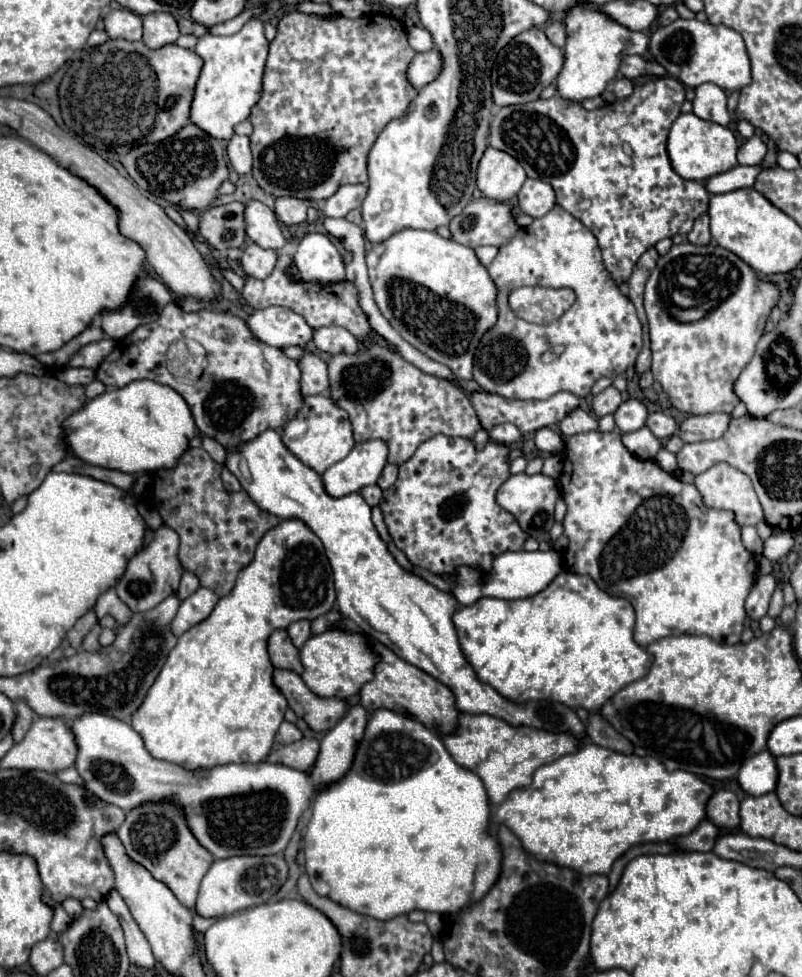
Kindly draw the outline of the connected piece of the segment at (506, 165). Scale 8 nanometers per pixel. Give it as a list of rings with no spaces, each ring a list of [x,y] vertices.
[[[487,147],[477,169],[477,189],[483,197],[507,203],[519,193],[525,179],[525,169],[511,155]]]

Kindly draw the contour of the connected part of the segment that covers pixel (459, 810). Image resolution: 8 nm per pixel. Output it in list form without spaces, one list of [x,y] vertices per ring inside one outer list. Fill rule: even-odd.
[[[377,709],[369,715],[365,735],[357,743],[357,751],[355,751],[355,759],[353,759],[351,769],[339,781],[327,785],[325,789],[319,789],[315,793],[313,815],[311,815],[311,821],[307,823],[307,833],[305,833],[303,841],[305,841],[305,847],[303,847],[305,871],[309,875],[313,889],[319,895],[329,897],[331,901],[335,901],[335,903],[339,903],[355,913],[363,913],[363,915],[369,915],[375,919],[391,919],[397,915],[405,915],[413,909],[435,911],[441,915],[443,913],[457,913],[463,907],[477,903],[499,877],[501,849],[499,849],[497,839],[493,839],[489,833],[489,799],[487,799],[487,791],[483,787],[483,781],[473,771],[465,769],[453,761],[453,757],[447,753],[443,741],[439,739],[439,735],[435,731],[427,729],[423,723],[415,721],[413,717],[395,713],[391,709]]]

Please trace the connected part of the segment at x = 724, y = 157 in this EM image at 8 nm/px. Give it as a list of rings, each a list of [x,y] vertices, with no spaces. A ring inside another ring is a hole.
[[[681,113],[669,131],[667,153],[675,173],[687,181],[707,181],[737,165],[737,139],[731,129],[699,119],[695,113]]]

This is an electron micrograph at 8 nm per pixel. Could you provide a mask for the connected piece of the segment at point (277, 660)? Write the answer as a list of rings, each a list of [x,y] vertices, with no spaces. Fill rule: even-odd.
[[[275,631],[275,633],[271,633],[271,637],[267,641],[267,651],[269,651],[273,667],[277,667],[277,669],[289,669],[289,671],[295,671],[295,673],[303,671],[297,647],[291,643],[287,631]]]

